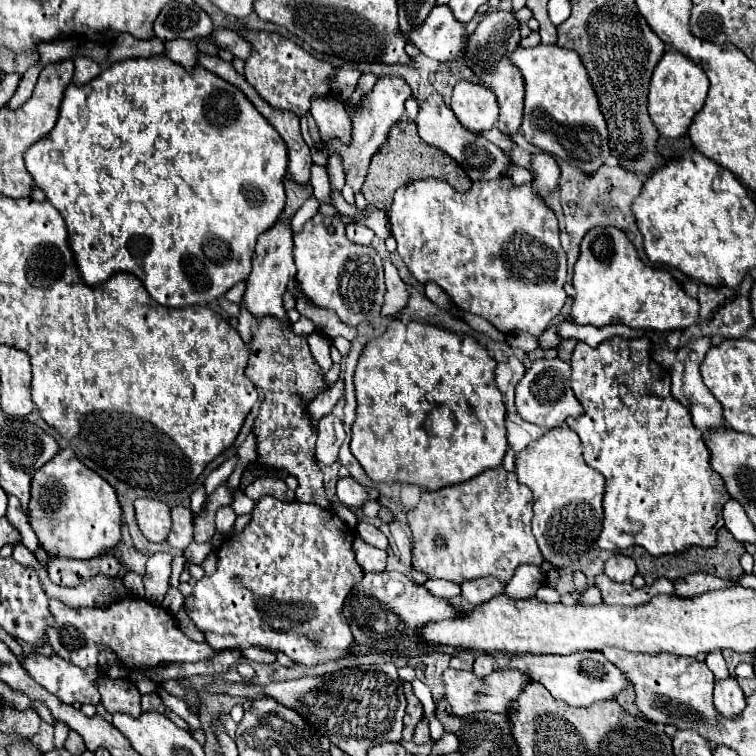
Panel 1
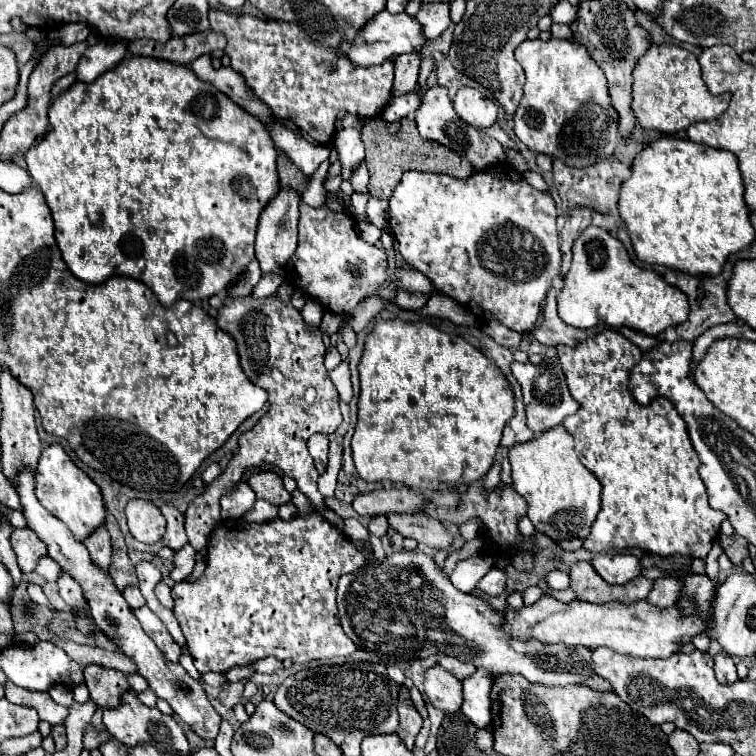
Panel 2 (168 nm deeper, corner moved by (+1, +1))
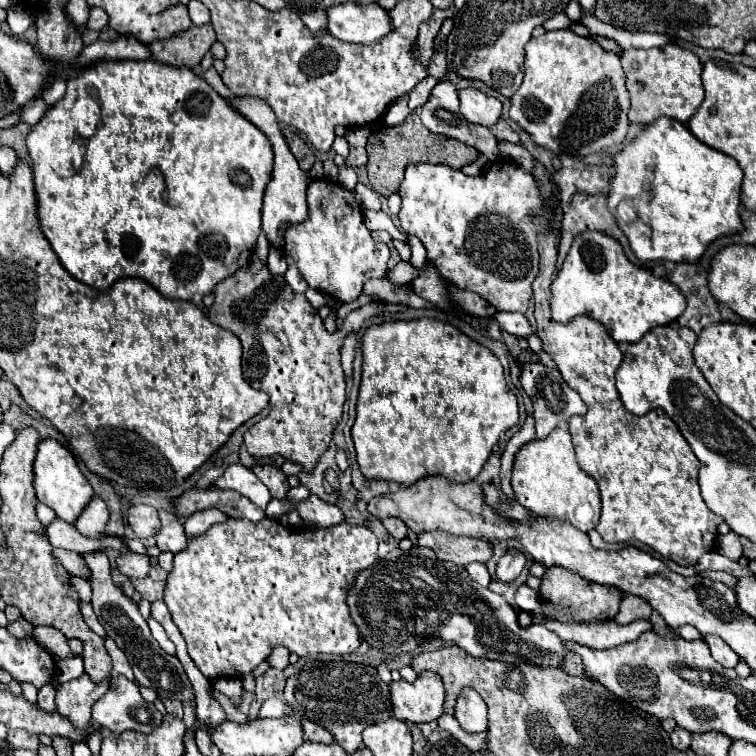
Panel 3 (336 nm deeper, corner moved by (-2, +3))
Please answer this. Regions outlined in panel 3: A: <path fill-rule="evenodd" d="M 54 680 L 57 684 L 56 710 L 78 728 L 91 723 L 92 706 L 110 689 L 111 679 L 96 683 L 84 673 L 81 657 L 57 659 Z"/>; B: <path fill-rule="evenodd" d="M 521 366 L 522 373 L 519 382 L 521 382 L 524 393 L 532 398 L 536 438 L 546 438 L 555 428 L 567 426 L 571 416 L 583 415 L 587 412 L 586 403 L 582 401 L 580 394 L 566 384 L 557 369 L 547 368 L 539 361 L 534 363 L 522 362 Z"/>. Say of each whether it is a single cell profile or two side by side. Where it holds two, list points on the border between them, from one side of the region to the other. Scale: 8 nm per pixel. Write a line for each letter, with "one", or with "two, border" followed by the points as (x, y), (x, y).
A: two, border (84, 673), (70, 679), (57, 684)
B: one

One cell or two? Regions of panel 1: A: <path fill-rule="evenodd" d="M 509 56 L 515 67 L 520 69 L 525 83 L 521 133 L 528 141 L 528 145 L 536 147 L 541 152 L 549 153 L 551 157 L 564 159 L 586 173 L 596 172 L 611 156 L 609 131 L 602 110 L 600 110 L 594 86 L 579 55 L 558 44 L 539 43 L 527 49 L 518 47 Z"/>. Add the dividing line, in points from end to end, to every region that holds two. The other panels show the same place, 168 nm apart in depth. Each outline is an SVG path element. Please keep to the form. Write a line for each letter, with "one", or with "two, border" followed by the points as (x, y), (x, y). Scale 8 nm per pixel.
A: one

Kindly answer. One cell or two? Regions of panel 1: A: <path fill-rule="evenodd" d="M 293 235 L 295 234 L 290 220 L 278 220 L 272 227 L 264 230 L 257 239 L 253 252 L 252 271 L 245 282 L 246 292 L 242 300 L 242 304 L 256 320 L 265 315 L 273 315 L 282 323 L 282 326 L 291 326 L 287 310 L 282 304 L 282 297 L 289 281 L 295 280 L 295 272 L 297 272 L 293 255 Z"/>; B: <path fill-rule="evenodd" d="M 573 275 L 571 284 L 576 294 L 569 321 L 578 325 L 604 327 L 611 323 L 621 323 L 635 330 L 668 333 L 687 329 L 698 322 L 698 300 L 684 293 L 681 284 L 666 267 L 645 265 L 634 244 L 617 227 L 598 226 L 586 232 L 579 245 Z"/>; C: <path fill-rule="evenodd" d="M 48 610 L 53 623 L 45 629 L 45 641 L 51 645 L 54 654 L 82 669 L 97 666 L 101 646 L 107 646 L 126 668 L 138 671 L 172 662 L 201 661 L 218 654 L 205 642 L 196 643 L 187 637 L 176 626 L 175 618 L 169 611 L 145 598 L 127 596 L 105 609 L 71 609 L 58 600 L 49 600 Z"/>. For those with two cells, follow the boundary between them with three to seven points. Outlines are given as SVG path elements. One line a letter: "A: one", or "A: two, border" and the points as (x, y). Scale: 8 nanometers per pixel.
A: one
B: one
C: one

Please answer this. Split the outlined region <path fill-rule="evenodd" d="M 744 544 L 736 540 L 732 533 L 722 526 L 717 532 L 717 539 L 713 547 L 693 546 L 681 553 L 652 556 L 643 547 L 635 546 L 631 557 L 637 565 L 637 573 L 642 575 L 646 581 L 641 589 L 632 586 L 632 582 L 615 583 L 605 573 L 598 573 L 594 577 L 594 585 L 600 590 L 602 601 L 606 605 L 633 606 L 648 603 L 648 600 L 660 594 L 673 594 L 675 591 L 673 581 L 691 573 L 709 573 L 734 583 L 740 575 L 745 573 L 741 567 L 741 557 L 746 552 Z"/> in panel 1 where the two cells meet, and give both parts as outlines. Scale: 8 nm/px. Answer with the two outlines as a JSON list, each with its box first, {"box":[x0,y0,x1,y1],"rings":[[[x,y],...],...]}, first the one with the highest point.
[{"box":[631,526,746,585],"rings":[[[722,526],[717,532],[717,539],[713,547],[693,546],[681,553],[652,556],[643,547],[635,546],[633,550],[634,554],[631,557],[637,565],[637,573],[642,575],[647,585],[651,585],[651,583],[654,583],[656,579],[661,577],[665,577],[669,581],[674,581],[681,579],[682,576],[700,572],[717,575],[717,577],[727,579],[727,581],[734,583],[740,575],[745,573],[741,567],[741,557],[746,552],[744,544],[736,540],[732,536],[732,533]]]},{"box":[594,573,673,606],"rings":[[[598,573],[594,577],[594,585],[600,590],[603,603],[606,605],[633,606],[648,603],[648,600],[660,594],[673,594],[673,581],[661,577],[651,585],[645,584],[641,589],[632,586],[632,582],[615,583],[605,573]]]}]

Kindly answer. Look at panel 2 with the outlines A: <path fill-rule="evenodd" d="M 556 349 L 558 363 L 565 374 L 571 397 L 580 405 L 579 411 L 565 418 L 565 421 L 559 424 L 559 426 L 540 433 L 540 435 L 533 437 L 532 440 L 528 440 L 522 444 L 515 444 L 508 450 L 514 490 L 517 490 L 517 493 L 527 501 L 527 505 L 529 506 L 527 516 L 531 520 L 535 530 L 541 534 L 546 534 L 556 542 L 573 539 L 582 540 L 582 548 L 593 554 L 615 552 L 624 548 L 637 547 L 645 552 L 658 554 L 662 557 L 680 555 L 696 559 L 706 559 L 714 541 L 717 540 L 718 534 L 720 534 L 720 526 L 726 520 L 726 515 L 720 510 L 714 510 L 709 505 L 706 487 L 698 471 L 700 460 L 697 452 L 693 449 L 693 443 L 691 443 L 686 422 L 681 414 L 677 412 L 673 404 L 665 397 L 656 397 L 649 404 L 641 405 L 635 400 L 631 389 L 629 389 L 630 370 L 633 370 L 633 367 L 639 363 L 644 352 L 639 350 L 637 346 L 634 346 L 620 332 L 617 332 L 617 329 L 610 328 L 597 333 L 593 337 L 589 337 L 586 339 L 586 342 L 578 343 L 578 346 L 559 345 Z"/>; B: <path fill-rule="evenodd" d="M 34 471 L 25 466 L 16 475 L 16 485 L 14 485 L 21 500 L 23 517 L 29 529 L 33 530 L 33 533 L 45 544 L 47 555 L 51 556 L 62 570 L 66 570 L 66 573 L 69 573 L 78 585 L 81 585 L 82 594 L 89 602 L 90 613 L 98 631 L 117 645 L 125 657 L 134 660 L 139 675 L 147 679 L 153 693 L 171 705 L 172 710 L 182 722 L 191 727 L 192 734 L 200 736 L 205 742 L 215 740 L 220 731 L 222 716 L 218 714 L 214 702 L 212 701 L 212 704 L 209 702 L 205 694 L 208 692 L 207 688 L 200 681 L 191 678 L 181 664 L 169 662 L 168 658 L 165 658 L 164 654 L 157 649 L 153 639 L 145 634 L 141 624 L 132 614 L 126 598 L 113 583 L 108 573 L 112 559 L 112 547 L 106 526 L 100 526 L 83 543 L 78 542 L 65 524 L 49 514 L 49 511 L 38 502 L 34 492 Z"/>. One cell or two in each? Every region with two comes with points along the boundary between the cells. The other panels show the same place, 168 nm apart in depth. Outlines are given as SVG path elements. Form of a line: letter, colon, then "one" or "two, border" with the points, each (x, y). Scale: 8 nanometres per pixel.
A: two, border (562, 424), (572, 435), (576, 456), (595, 476), (601, 487), (600, 508), (584, 541)
B: two, border (83, 543), (91, 558), (91, 563), (107, 573)

